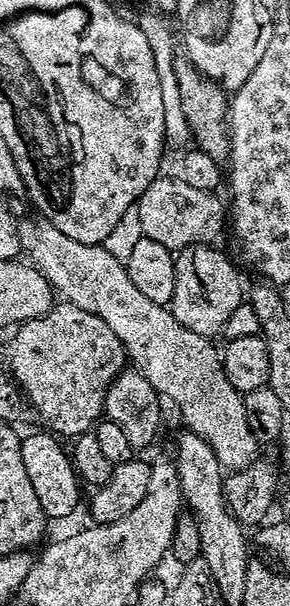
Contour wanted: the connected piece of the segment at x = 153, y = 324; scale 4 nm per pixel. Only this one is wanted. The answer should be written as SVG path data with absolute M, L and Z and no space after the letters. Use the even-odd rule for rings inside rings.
M37 215L36 220L23 220L17 223L18 238L20 239L20 251L35 267L40 269L40 273L52 284L57 293L60 292L65 301L76 304L82 310L102 318L110 330L122 342L127 359L135 371L141 372L154 386L154 390L161 397L173 400L180 407L180 412L184 415L184 420L191 431L197 432L204 441L214 450L218 458L221 469L235 470L244 468L252 463L257 455L257 437L252 435L250 426L246 422L246 406L244 397L236 391L224 373L224 361L218 348L215 348L213 341L207 336L194 334L194 330L186 330L182 322L174 318L174 314L165 305L158 302L150 302L150 298L142 296L130 282L127 267L118 258L114 258L103 244L83 244L74 242L74 238L66 238L62 230L58 230L45 216Z

